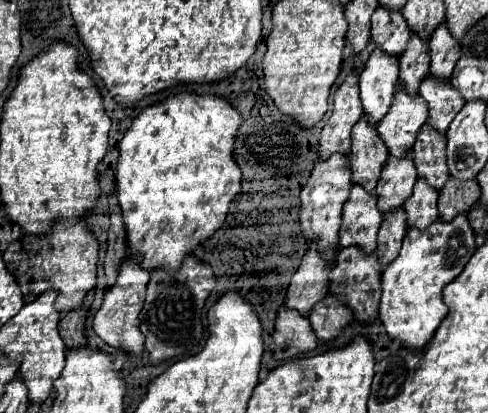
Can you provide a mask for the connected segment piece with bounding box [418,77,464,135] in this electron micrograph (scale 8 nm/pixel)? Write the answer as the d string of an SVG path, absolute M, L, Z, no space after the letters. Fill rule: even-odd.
M426 77L418 93L424 97L428 105L426 123L444 135L456 113L464 107L460 93L450 85L450 81L436 81L434 77Z

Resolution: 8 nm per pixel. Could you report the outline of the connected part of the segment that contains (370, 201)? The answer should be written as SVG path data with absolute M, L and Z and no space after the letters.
M354 185L350 199L344 205L340 245L360 245L366 253L376 249L376 235L382 223L382 213L376 207L376 195L364 191L364 187Z

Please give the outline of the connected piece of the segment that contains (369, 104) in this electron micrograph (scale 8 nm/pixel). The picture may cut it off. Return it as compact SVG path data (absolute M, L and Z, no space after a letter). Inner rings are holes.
M374 51L358 79L364 117L370 125L380 123L382 117L388 113L392 97L396 93L396 83L398 83L398 59Z

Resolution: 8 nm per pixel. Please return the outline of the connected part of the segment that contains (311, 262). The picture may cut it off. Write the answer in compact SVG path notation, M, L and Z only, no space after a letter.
M314 241L308 253L304 255L300 269L292 277L292 283L286 293L286 307L306 317L312 305L316 305L328 295L328 275L332 267L334 267L332 263L320 257Z

